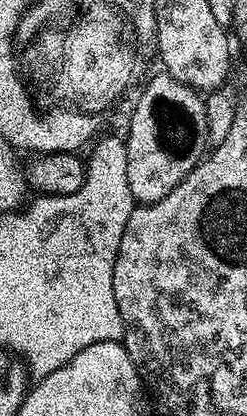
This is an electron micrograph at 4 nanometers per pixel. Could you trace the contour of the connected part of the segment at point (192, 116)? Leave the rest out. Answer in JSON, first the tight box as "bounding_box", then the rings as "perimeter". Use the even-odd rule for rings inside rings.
{"bounding_box":[127,72,209,204],"perimeter":[[[158,72],[137,98],[137,107],[129,118],[127,148],[127,185],[131,187],[134,203],[148,204],[163,200],[206,157],[209,129],[205,115],[205,98],[194,88],[183,84],[170,74]]]}

